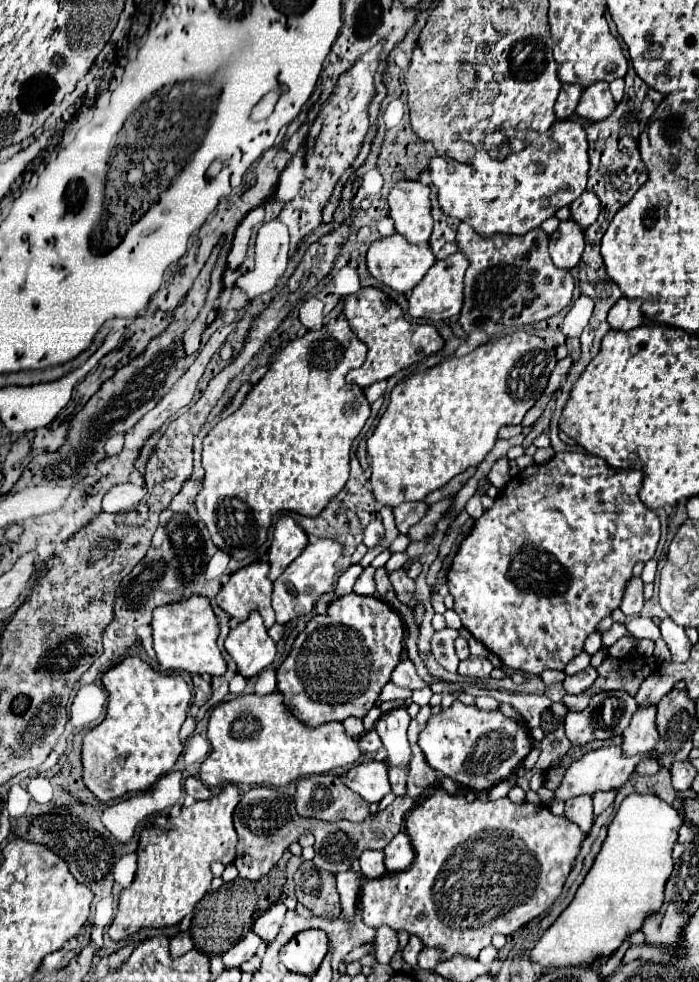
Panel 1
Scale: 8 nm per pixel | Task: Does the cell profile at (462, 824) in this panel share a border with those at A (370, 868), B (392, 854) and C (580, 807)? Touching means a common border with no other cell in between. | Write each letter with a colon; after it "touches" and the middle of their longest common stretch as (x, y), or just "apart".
A: touches (373, 877)
B: touches (413, 853)
C: touches (575, 823)

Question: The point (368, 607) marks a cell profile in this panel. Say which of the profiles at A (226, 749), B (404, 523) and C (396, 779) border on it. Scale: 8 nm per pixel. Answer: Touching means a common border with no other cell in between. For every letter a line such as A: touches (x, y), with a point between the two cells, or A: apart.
A: touches (299, 719)
B: apart
C: apart

